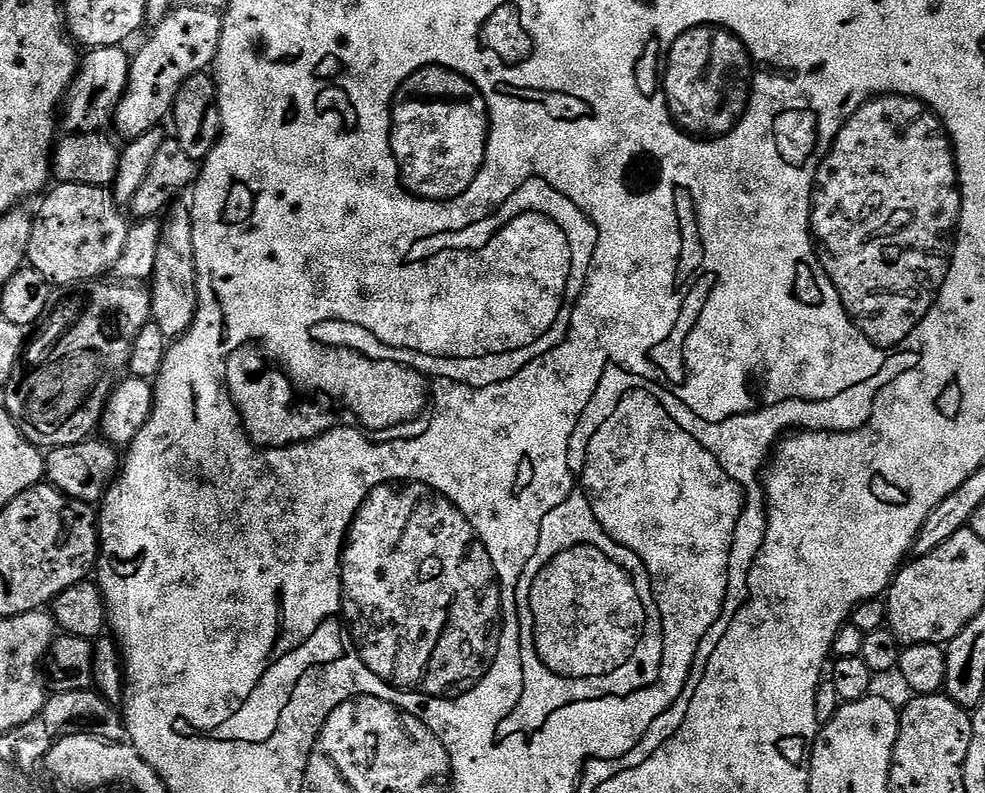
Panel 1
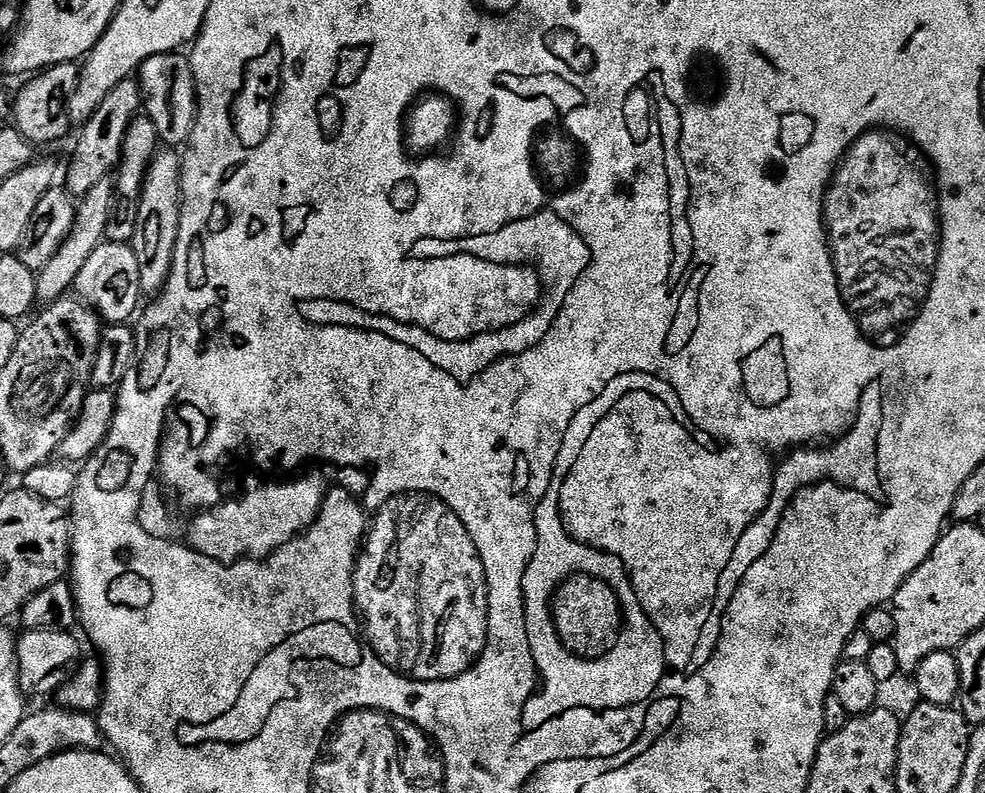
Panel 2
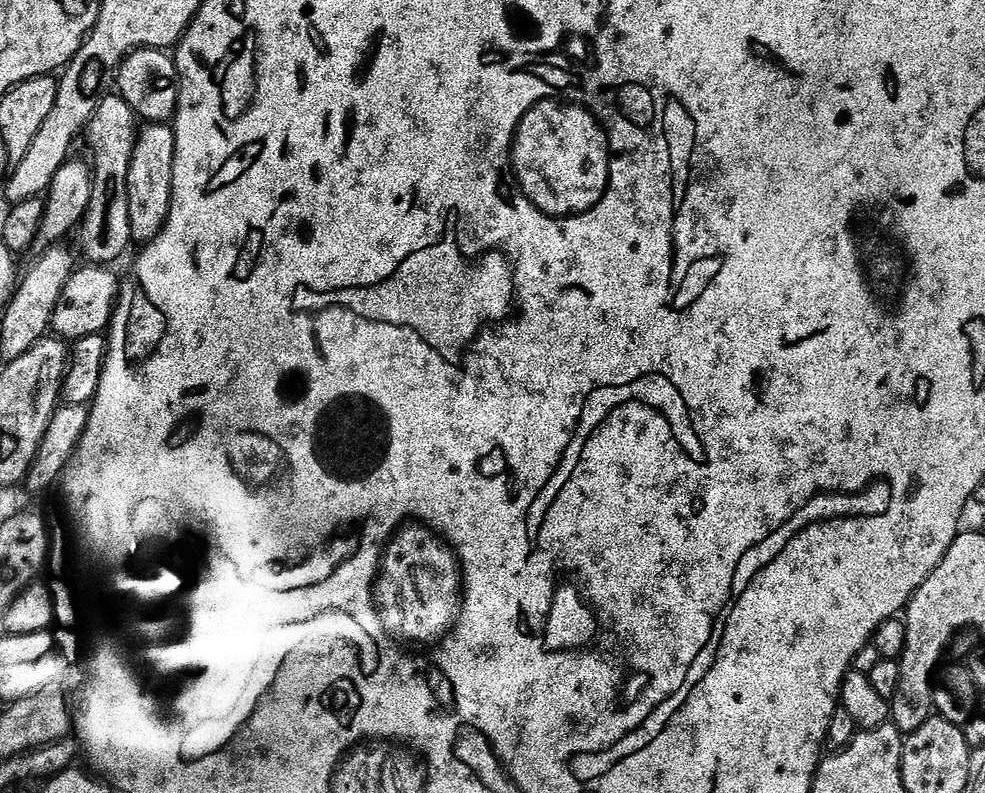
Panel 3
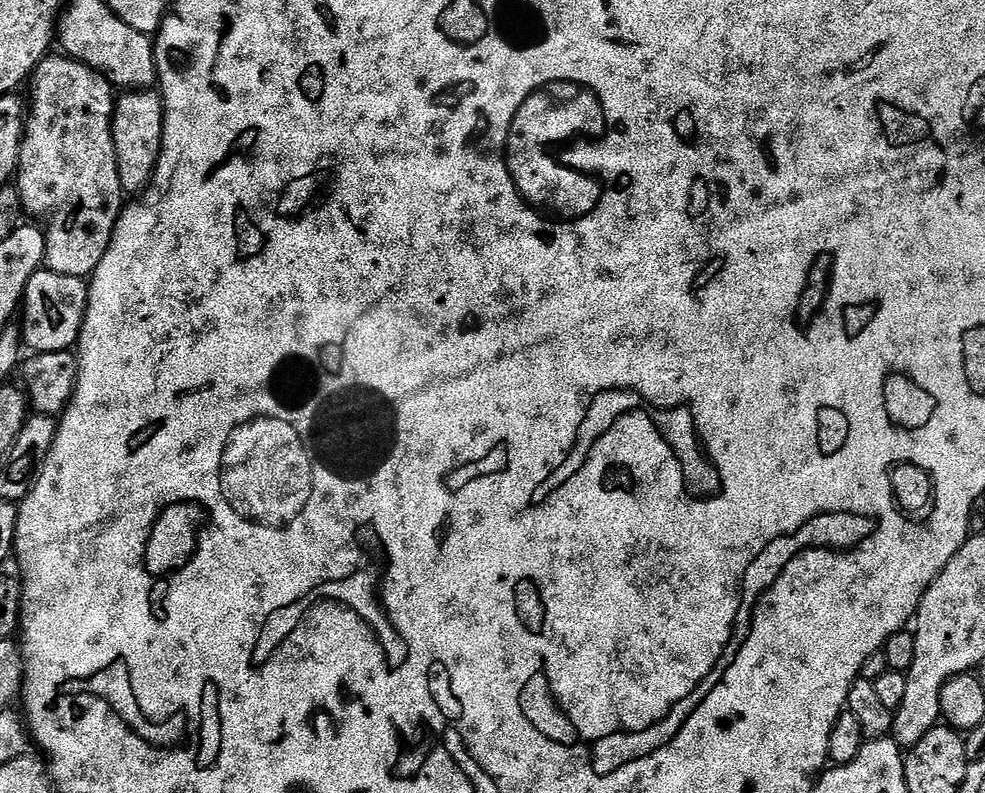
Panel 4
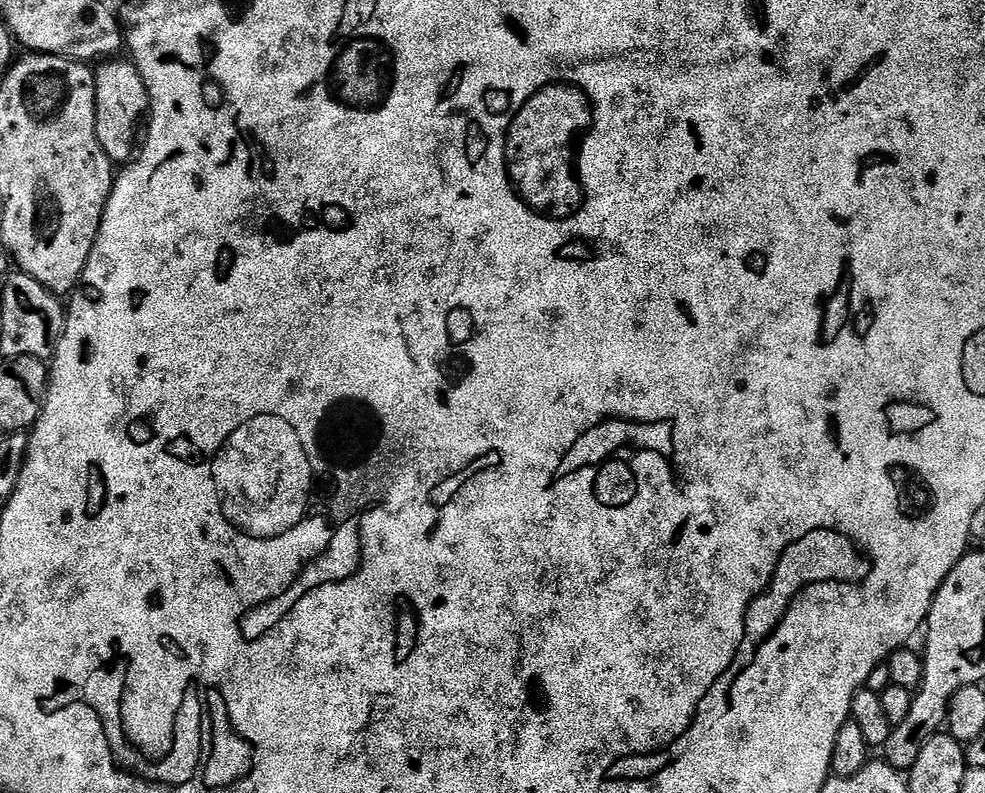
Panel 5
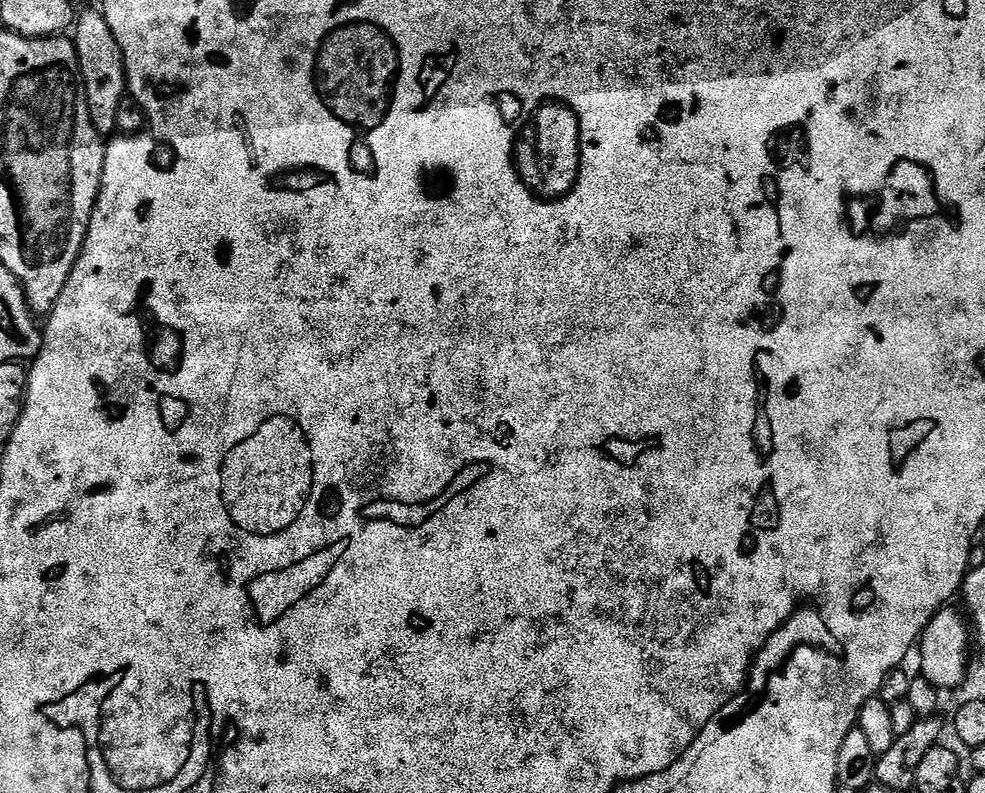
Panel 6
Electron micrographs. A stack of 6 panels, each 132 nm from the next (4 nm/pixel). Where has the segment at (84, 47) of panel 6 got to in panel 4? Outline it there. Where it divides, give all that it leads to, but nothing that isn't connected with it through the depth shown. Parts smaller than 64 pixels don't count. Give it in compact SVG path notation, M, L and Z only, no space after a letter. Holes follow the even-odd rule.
M128 90L112 109L112 142L121 189L139 194L152 183L152 172L160 157L160 138L164 129L164 102L152 90Z

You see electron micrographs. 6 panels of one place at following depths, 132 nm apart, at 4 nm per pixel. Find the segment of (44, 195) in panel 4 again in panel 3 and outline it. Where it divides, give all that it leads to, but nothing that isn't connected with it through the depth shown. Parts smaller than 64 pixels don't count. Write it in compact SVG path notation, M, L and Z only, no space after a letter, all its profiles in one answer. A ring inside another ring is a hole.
M119 94L105 95L86 127L86 140L88 136L88 144L92 147L92 193L75 236L77 235L76 240L80 243L79 255L84 255L89 265L111 265L111 260L118 259L127 250L128 244L133 243L130 214L126 206L126 174L133 146L136 144L137 131L136 111Z

